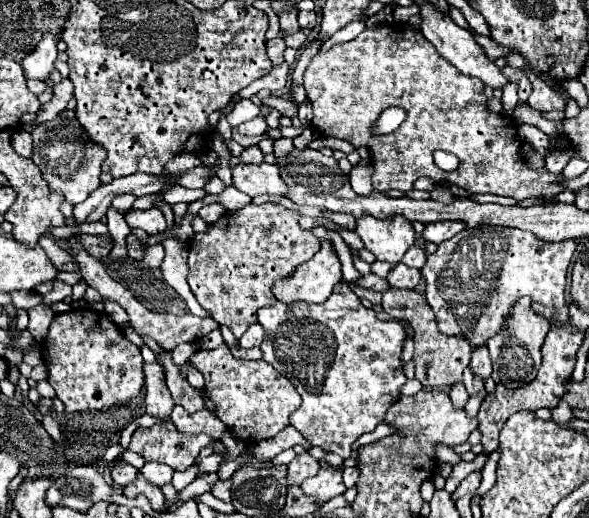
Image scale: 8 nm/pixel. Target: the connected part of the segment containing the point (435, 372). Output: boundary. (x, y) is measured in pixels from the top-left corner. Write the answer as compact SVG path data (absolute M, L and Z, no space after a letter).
M387 289L383 293L383 311L389 317L399 317L399 319L405 319L413 325L413 329L415 329L413 359L417 361L415 377L423 383L423 387L451 387L451 385L455 385L455 381L461 381L463 371L469 367L469 359L471 359L473 349L465 339L439 333L437 323L435 323L435 315L419 291Z

